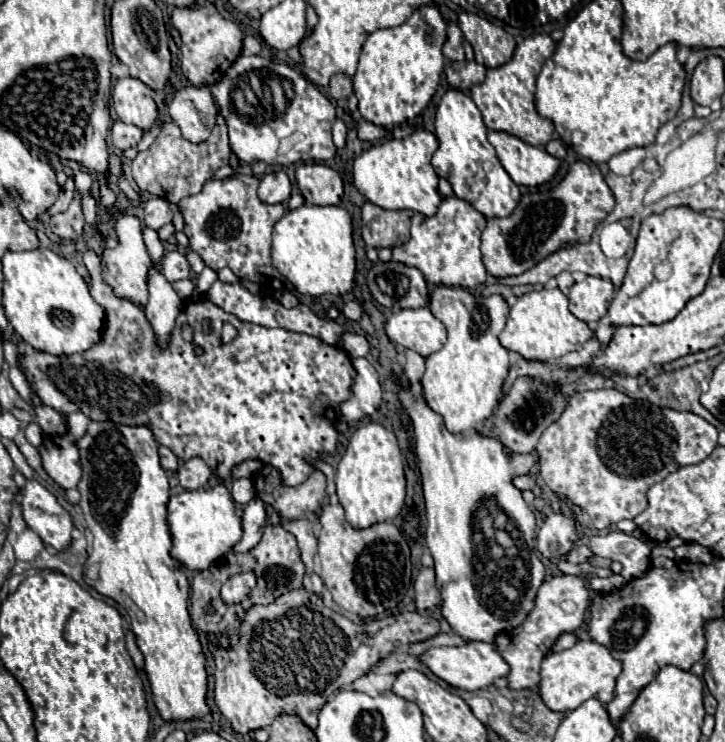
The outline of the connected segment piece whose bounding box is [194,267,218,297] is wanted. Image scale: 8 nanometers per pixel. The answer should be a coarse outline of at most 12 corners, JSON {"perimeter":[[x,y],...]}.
{"perimeter":[[205,267],[197,277],[194,296],[205,295],[217,272]]}

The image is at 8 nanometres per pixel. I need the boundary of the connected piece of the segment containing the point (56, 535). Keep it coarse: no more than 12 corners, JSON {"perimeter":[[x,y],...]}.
{"perimeter":[[28,479],[22,515],[46,545],[72,541],[68,511],[38,481]]}

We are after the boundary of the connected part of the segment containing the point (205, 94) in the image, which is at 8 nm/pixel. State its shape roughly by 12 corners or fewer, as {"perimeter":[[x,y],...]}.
{"perimeter":[[184,87],[168,113],[190,143],[202,143],[218,109],[208,87]]}

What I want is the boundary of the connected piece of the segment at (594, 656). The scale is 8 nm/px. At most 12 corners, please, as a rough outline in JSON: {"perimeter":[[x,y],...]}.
{"perimeter":[[596,641],[544,657],[540,697],[572,711],[616,697],[622,663]]}

